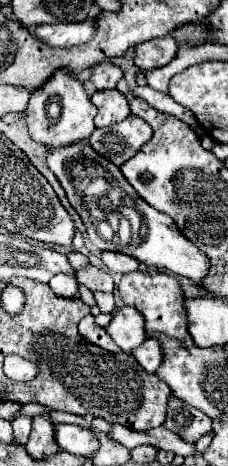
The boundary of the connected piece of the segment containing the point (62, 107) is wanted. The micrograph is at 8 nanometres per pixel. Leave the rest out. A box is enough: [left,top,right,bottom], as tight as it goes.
[27,71,97,149]

